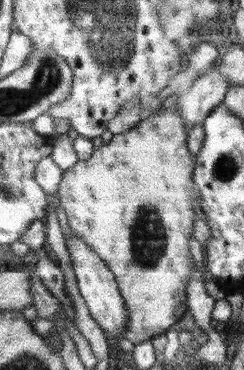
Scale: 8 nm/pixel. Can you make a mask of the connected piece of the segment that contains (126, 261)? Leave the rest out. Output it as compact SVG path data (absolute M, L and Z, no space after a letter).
M175 97L168 98L163 102L157 103L155 108L146 115L143 115L133 129L125 133L113 135L108 144L103 144L97 150L92 150L89 160L80 160L73 168L64 171L64 177L60 184L60 189L55 201L63 208L68 217L69 227L75 234L83 237L91 250L106 264L106 267L114 273L119 292L125 301L126 307L126 330L122 338L127 338L132 344L137 344L142 340L150 340L157 334L163 334L171 324L177 322L187 310L185 302L185 287L190 277L190 264L192 264L191 253L189 252L189 237L191 236L191 223L193 220L193 201L199 205L199 193L194 189L191 180L193 158L185 148L185 134L183 130L183 119L177 114L175 108Z

